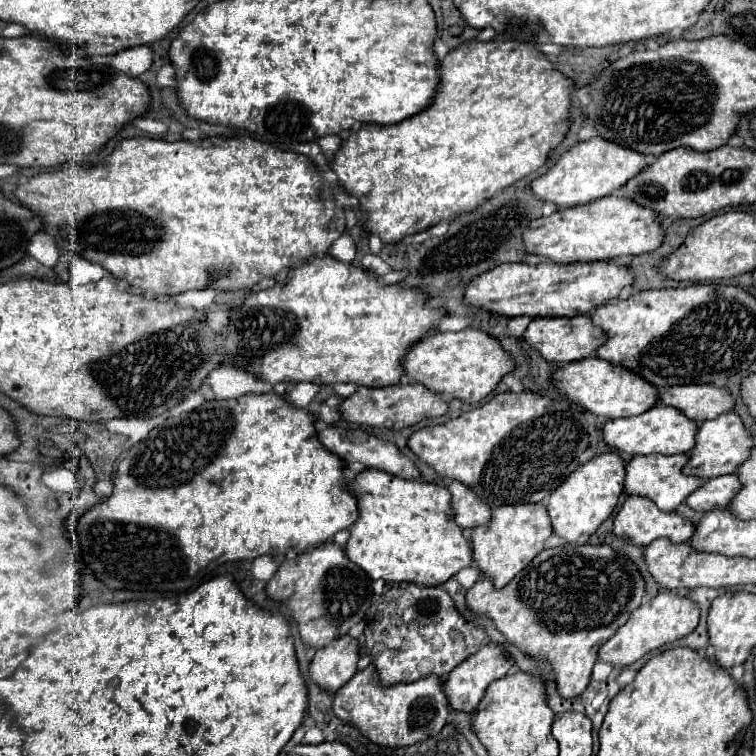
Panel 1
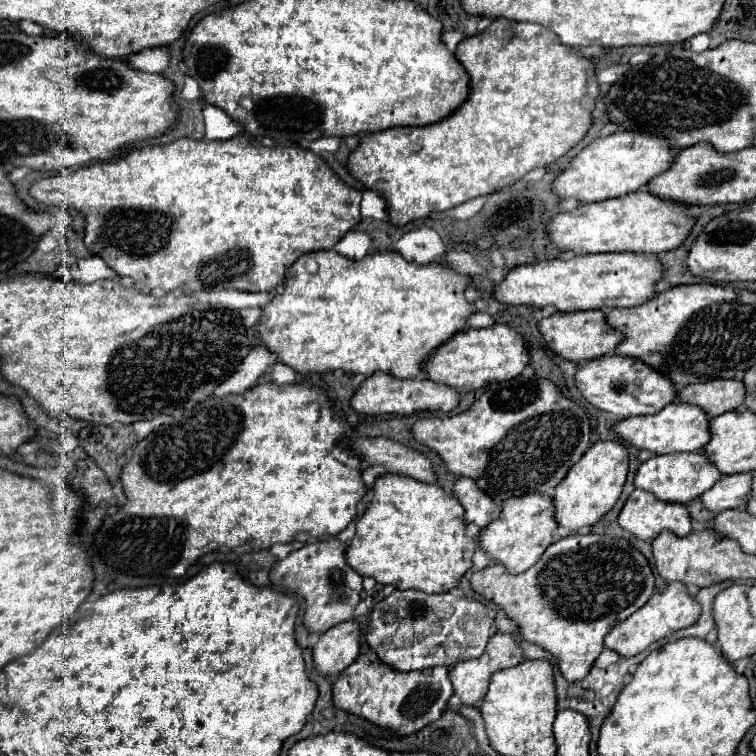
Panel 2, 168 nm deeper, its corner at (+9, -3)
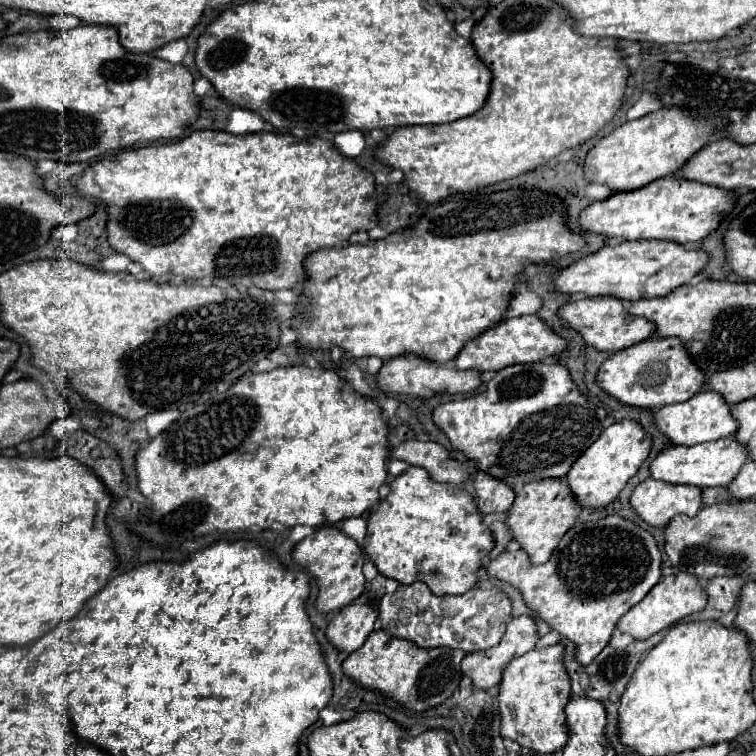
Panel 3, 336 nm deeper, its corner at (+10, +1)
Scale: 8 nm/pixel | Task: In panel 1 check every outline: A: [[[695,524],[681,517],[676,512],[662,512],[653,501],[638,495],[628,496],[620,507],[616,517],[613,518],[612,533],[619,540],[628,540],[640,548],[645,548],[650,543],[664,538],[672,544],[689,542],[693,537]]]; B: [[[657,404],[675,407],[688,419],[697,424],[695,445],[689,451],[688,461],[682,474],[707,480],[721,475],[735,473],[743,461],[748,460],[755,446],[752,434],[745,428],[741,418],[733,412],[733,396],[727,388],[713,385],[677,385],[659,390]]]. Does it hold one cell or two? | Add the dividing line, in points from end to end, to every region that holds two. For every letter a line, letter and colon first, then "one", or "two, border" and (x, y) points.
A: one
B: two, border (732, 410), (730, 409), (714, 418), (706, 419), (697, 424)

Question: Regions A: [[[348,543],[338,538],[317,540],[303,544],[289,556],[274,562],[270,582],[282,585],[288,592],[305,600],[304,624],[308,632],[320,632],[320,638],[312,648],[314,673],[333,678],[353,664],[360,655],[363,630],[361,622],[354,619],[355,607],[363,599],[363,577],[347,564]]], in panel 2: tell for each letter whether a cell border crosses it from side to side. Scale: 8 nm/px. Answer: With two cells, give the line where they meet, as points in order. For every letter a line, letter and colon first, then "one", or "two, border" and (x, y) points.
A: two, border (353, 619), (341, 621), (320, 634)

